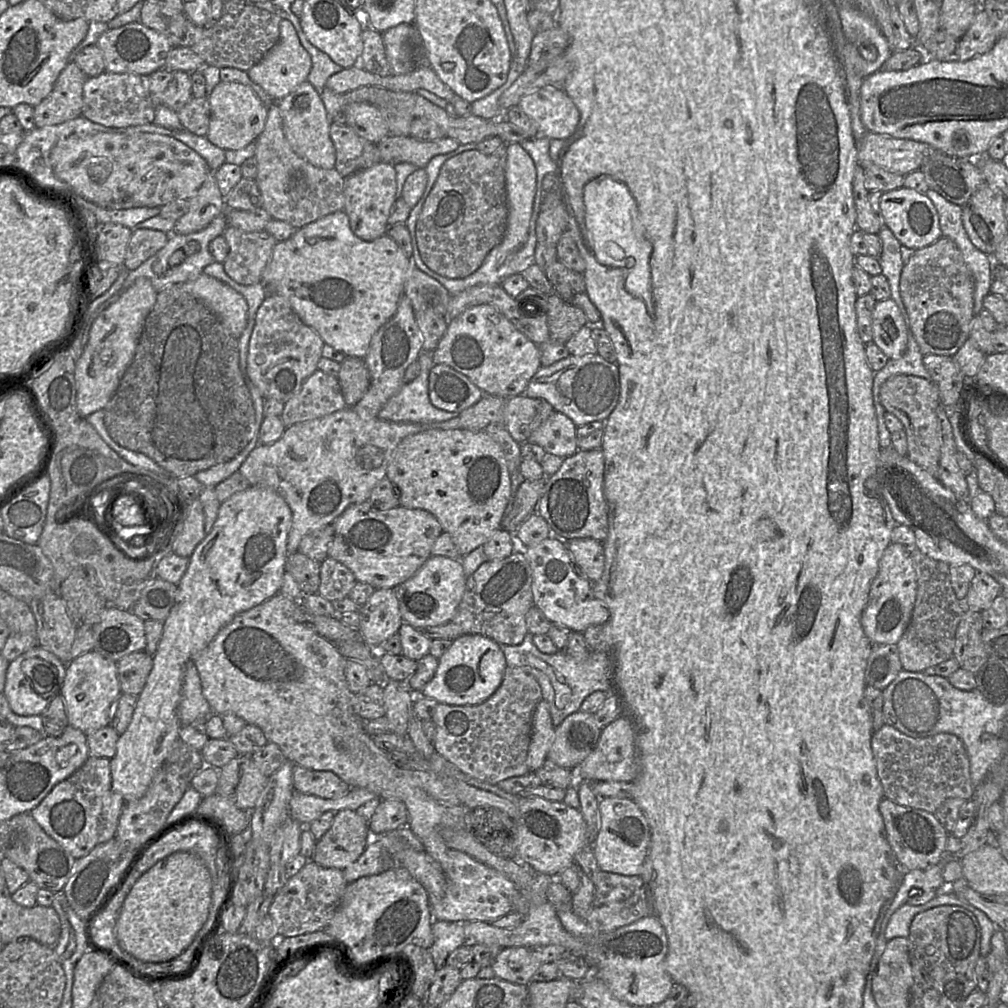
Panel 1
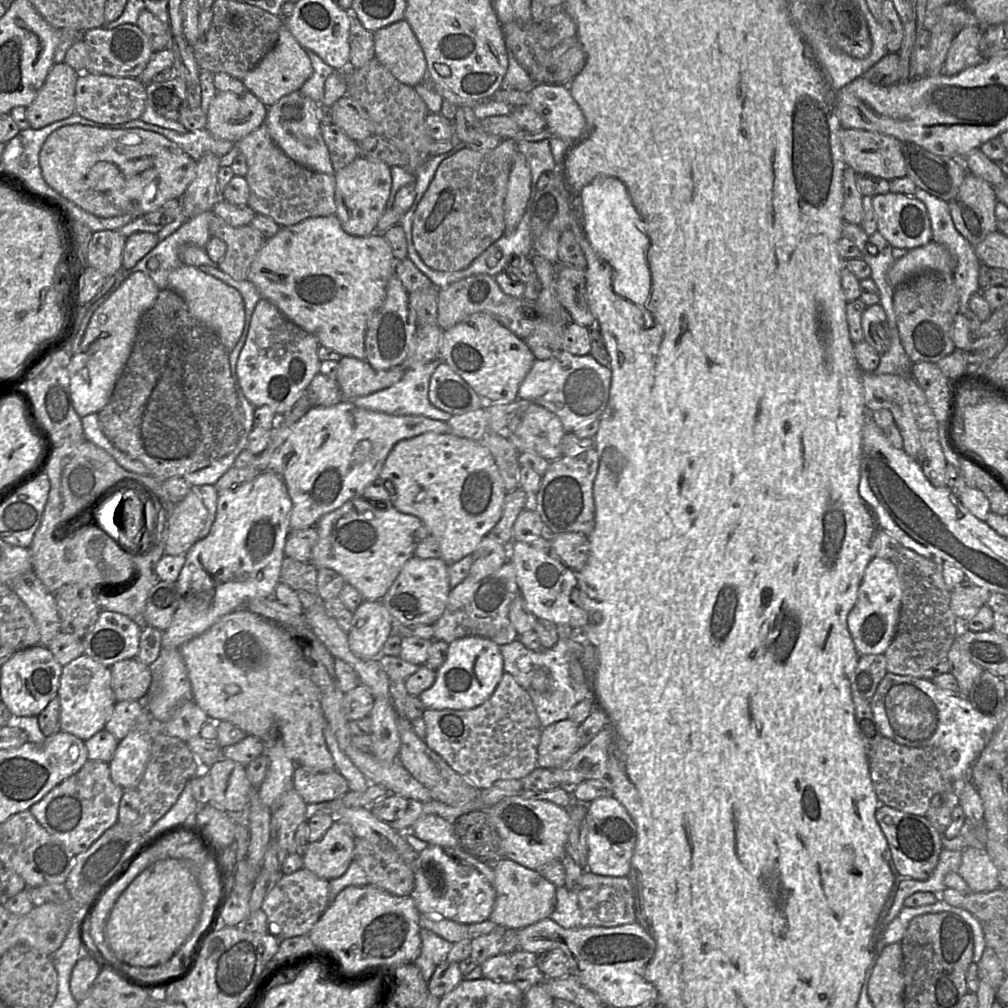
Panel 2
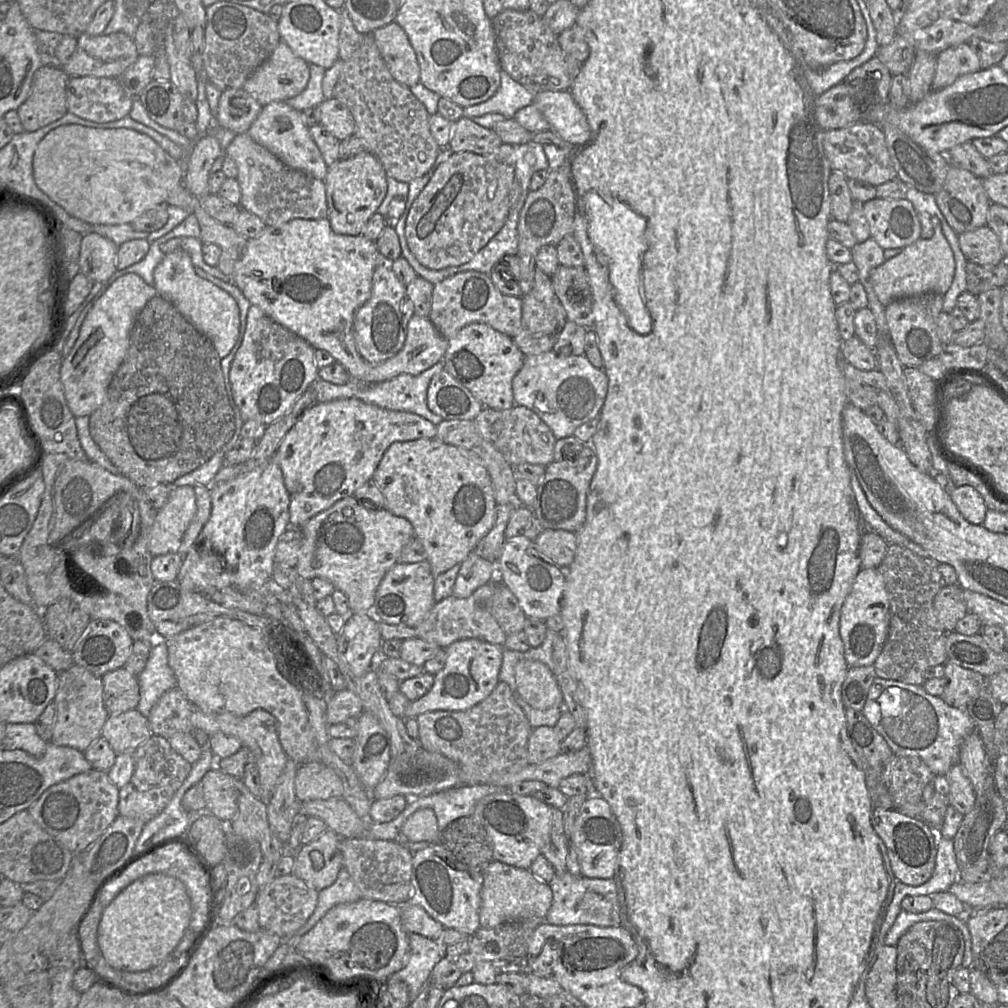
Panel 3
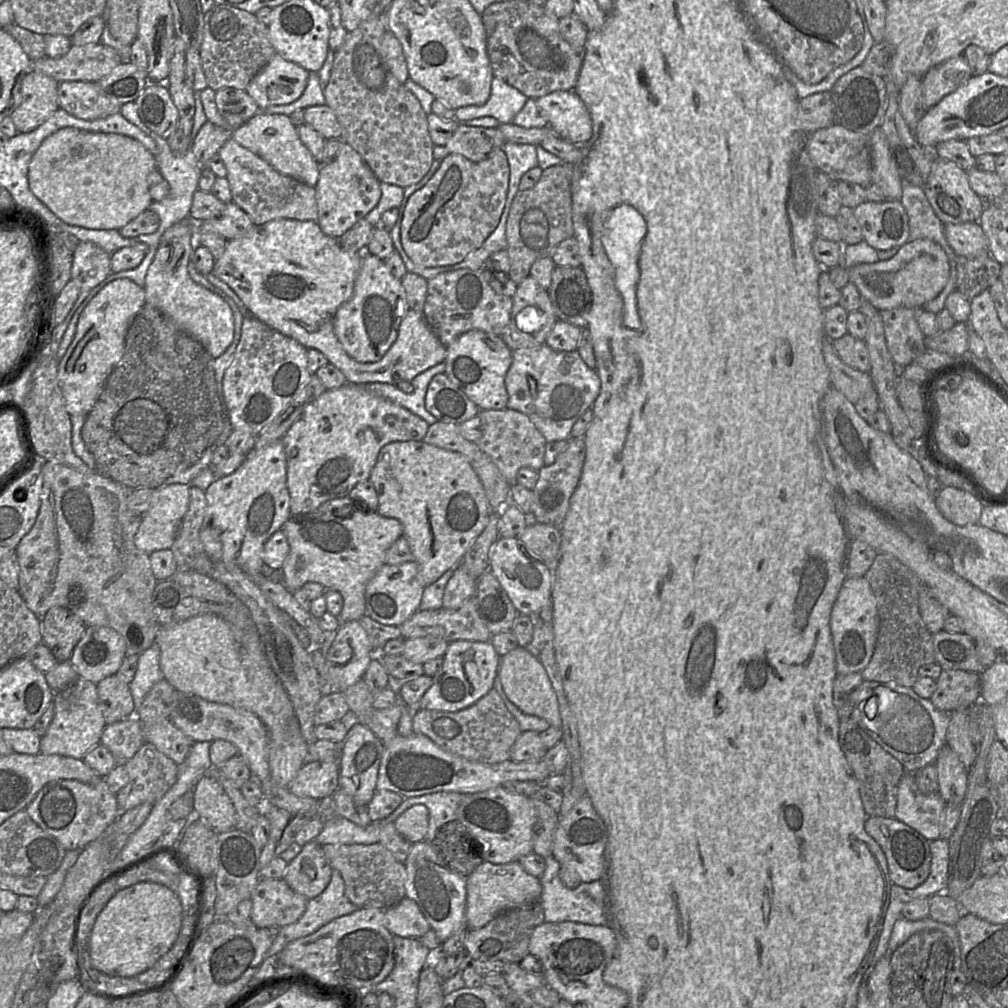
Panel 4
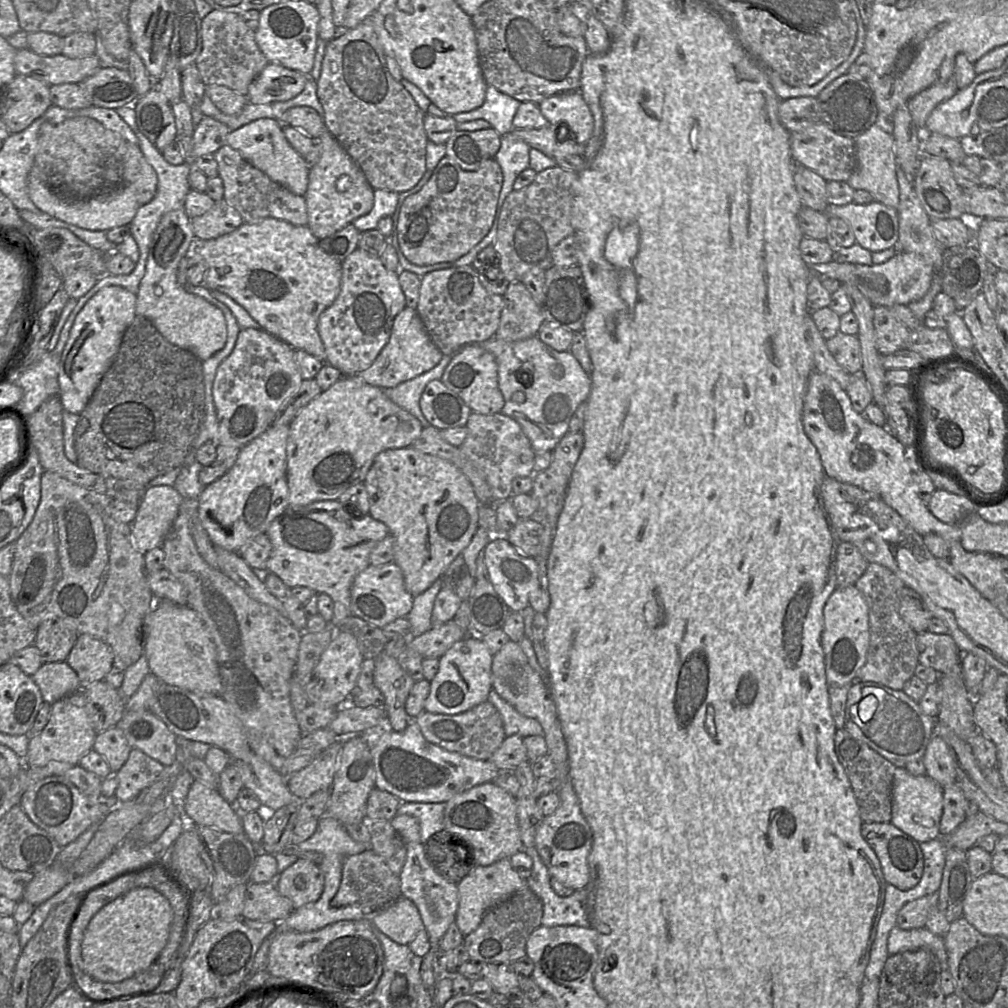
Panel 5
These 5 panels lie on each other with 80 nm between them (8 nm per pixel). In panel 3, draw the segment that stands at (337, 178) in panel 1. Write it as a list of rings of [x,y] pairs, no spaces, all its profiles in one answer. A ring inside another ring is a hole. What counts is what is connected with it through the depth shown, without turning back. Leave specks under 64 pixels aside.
[[[247,133],[235,135],[224,153],[231,157],[238,167],[236,179],[241,189],[240,205],[260,217],[267,226],[282,224],[296,218],[328,217],[324,180],[288,167]]]

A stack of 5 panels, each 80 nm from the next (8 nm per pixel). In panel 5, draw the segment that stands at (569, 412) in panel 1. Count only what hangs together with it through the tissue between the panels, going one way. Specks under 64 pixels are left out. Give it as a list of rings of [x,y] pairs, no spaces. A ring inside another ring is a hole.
[[[538,336],[524,340],[507,342],[492,337],[477,343],[491,353],[498,366],[498,386],[504,398],[500,413],[514,419],[529,439],[534,452],[550,451],[569,431],[569,421],[575,410],[586,401],[591,389],[591,378],[570,351],[556,351],[543,343]]]

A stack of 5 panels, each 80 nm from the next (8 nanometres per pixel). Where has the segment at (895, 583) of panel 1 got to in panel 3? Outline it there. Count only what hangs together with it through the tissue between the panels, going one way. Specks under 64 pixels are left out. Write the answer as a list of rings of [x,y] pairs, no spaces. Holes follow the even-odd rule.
[[[877,568],[861,569],[842,605],[839,620],[839,634],[849,668],[873,665],[886,641],[889,625],[890,599],[884,578]]]

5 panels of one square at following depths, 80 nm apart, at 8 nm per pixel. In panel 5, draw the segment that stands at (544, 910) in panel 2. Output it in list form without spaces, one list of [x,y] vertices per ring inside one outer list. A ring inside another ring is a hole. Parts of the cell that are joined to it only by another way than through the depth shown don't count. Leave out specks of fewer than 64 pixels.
[[[503,858],[489,866],[476,866],[457,883],[458,909],[455,918],[457,927],[464,936],[467,936],[478,928],[489,909],[527,886],[526,879],[518,875],[508,858]]]

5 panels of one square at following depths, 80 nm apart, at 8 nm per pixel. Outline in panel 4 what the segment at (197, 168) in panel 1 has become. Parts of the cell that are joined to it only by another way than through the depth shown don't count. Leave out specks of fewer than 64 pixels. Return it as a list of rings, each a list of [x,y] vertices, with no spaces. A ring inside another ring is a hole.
[[[64,127],[48,136],[28,164],[31,192],[62,221],[88,229],[120,229],[147,210],[153,202],[149,175],[158,170],[154,154],[138,140],[116,133]]]

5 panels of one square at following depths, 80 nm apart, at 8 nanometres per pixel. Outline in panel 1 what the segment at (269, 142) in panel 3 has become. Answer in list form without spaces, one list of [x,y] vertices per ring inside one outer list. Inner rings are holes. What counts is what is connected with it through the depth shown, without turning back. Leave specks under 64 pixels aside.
[[[305,81],[280,100],[278,107],[282,116],[284,135],[293,151],[316,167],[333,169],[336,151],[330,137],[332,119],[325,109],[320,93]]]

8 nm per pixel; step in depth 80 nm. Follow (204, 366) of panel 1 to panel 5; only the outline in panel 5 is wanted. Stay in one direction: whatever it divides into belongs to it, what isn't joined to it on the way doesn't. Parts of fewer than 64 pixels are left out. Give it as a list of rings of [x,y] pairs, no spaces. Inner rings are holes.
[[[135,315],[113,363],[79,415],[74,430],[76,464],[103,477],[121,479],[130,484],[130,490],[144,491],[152,479],[197,462],[193,440],[205,416],[202,363],[191,351],[167,341],[149,319]]]

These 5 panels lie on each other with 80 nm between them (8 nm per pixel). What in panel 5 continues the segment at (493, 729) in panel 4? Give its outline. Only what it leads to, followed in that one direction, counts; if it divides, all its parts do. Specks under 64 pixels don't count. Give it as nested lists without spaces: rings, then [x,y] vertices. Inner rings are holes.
[[[485,701],[455,715],[435,714],[423,710],[415,719],[423,736],[439,747],[477,760],[488,760],[506,739],[503,720],[496,707]]]

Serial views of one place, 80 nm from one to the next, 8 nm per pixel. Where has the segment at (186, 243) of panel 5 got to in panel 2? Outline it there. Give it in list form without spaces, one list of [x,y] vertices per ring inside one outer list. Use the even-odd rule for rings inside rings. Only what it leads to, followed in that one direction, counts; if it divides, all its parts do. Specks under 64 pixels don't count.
[[[182,264],[169,273],[168,287],[184,299],[190,313],[213,330],[224,348],[231,352],[237,344],[245,324],[244,302],[240,293],[221,280],[187,264]]]

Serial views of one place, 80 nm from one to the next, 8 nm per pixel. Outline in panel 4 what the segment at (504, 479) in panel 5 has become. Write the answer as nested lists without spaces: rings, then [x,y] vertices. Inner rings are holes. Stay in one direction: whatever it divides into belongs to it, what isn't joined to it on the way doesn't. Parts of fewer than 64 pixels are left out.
[[[504,408],[480,410],[477,416],[481,421],[482,436],[475,443],[490,457],[511,487],[516,483],[516,475],[520,468],[527,467],[539,471],[544,466],[547,442],[525,414]]]

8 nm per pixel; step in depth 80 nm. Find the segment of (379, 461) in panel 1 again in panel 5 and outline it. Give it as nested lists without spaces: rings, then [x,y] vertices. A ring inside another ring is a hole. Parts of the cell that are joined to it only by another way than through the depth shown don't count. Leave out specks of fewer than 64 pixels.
[[[358,375],[342,376],[330,388],[322,391],[317,397],[312,399],[306,406],[304,406],[290,423],[290,429],[286,443],[286,474],[289,506],[305,506],[316,501],[337,500],[341,494],[343,494],[351,486],[357,483],[363,483],[366,474],[372,466],[374,458],[377,454],[387,449],[411,446],[412,443],[419,437],[422,430],[423,426],[421,425],[420,421],[411,413],[390,400],[385,395],[382,388],[366,383]]]

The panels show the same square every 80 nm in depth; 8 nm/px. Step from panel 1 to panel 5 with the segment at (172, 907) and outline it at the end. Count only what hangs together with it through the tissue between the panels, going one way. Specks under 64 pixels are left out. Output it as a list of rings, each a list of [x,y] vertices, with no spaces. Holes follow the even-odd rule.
[[[151,887],[135,888],[101,908],[90,920],[81,944],[84,971],[108,983],[120,982],[147,969],[165,947],[173,920],[168,899]]]

